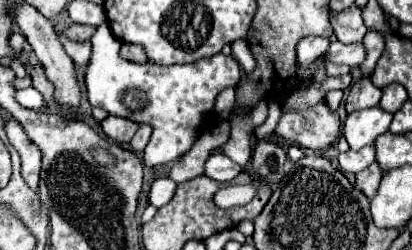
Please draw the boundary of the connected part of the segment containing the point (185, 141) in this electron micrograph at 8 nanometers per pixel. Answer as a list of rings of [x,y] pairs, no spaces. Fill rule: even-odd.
[[[106,24],[96,28],[92,36],[92,58],[86,68],[86,90],[92,106],[104,108],[112,116],[134,120],[136,124],[152,126],[150,146],[142,158],[148,168],[162,166],[184,156],[200,138],[206,118],[212,114],[216,96],[226,86],[236,86],[240,66],[232,56],[210,56],[192,64],[156,66],[152,62],[134,64],[118,56],[120,40],[112,36]]]

